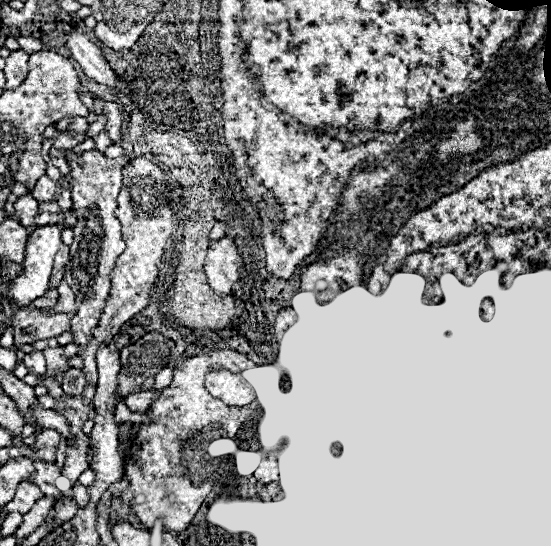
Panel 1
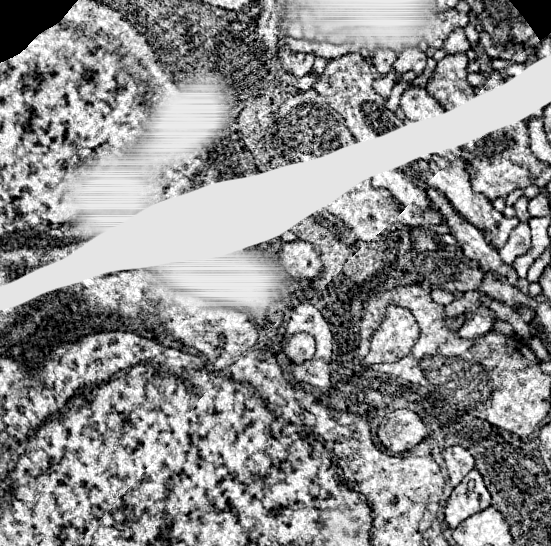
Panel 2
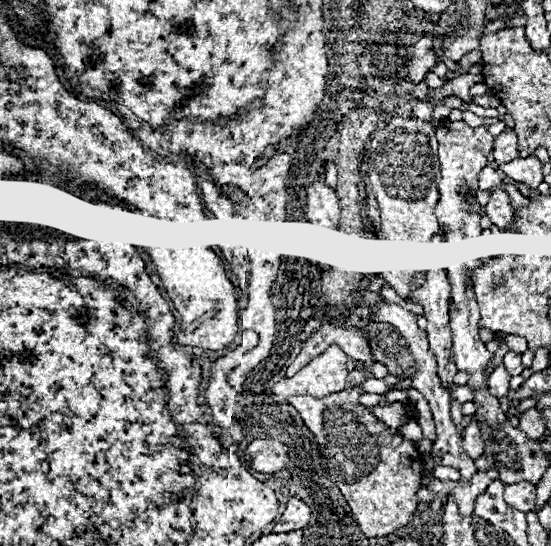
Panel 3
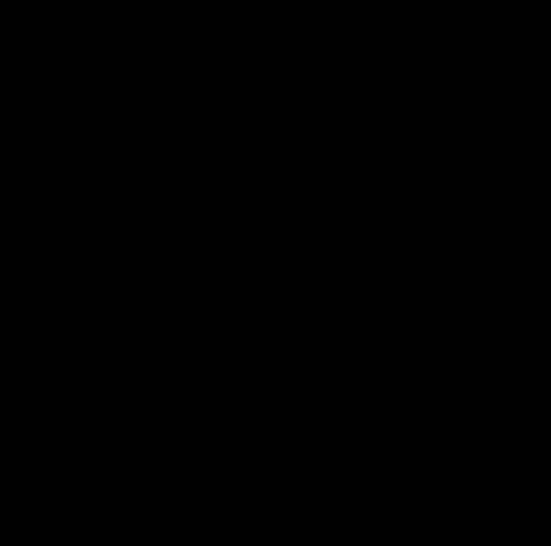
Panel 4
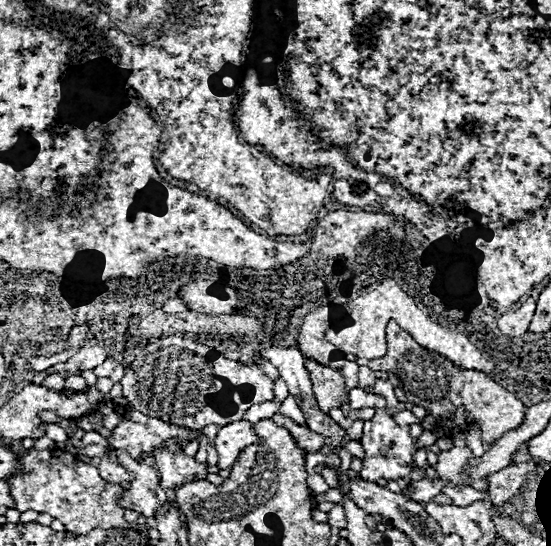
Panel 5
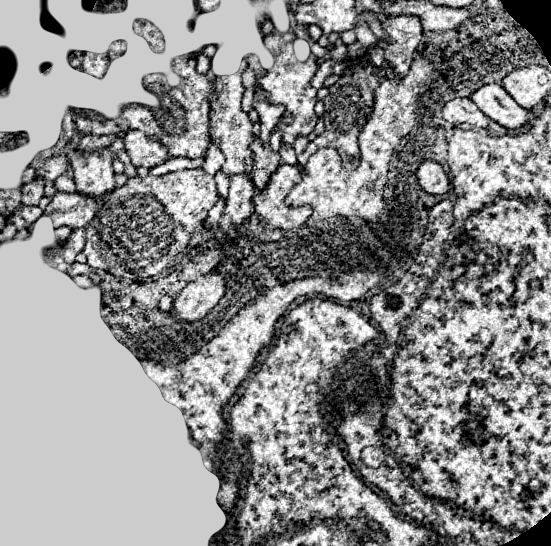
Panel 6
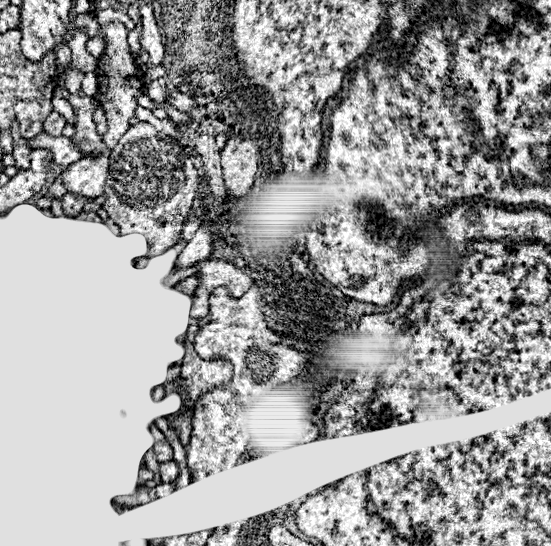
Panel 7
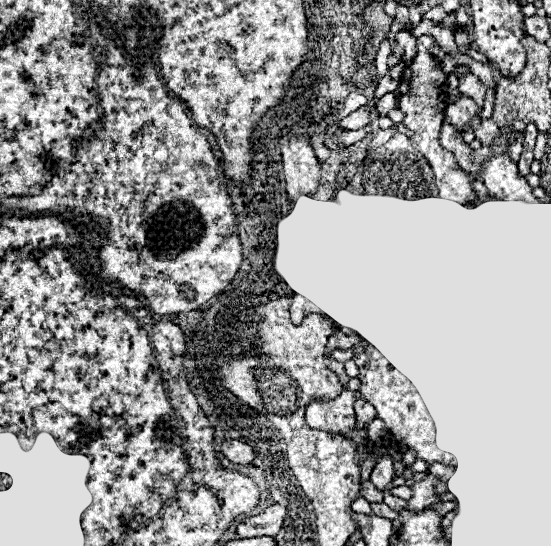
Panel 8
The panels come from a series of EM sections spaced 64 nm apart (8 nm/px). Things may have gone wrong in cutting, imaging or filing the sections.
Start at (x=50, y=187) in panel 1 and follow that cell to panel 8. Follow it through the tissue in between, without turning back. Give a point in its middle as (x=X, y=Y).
(x=487, y=131)

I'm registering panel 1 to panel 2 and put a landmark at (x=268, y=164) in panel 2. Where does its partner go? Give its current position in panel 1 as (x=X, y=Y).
(x=206, y=209)

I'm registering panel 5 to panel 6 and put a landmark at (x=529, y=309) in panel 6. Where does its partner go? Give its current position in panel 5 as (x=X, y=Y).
(x=473, y=111)

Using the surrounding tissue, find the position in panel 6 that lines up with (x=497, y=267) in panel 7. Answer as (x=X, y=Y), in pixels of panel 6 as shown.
(x=421, y=444)

